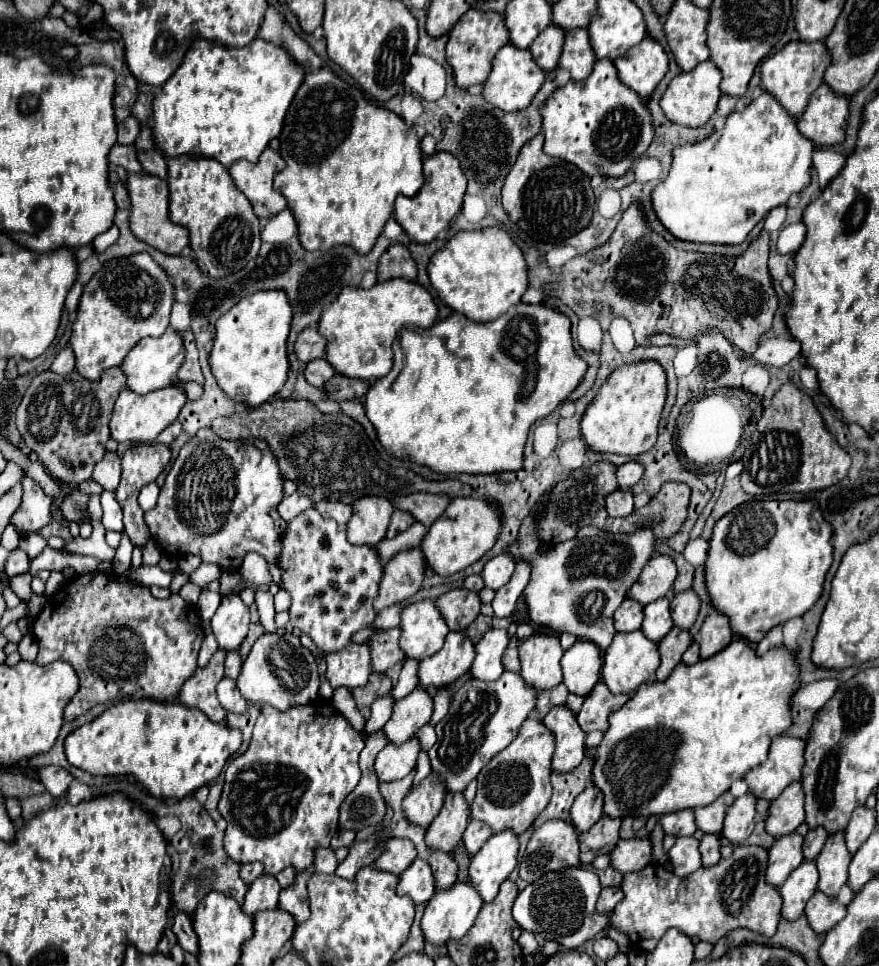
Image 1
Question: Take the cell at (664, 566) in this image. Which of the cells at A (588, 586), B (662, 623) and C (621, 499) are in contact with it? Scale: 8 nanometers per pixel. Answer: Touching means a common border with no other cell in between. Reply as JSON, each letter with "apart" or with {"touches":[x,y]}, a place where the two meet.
{"A":{"touches":[639,575]},"B":{"touches":[657,599]},"C":"apart"}

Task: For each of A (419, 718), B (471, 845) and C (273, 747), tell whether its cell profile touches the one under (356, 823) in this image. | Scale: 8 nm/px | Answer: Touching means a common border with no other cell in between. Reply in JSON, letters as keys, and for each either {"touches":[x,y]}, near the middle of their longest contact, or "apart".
{"A":{"touches":[385,734]},"B":"apart","C":{"touches":[357,782]}}

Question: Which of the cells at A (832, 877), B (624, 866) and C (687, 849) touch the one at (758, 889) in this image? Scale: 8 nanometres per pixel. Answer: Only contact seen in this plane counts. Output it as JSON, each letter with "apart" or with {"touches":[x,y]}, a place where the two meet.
{"A":"apart","B":{"touches":[639,870]},"C":{"touches":[684,875]}}

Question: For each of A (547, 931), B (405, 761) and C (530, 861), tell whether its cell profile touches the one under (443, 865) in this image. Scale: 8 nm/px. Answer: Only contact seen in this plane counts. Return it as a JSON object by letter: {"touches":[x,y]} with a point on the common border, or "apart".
{"A":"apart","B":"apart","C":"apart"}

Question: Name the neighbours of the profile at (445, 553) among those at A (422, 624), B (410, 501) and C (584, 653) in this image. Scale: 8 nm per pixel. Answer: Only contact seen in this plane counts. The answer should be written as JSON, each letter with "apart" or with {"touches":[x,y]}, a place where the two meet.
{"A":"apart","B":{"touches":[441,514]},"C":"apart"}

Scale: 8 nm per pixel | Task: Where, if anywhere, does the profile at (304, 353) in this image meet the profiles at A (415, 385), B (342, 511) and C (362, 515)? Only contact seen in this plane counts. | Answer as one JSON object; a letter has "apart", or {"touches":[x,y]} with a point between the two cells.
{"A":"apart","B":"apart","C":"apart"}

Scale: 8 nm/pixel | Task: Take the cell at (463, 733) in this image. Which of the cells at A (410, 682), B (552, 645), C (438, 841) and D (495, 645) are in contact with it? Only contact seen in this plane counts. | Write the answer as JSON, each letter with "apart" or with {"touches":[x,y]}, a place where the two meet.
{"A":"apart","B":{"touches":[527,682]},"C":{"touches":[455,791]},"D":{"touches":[489,680]}}

